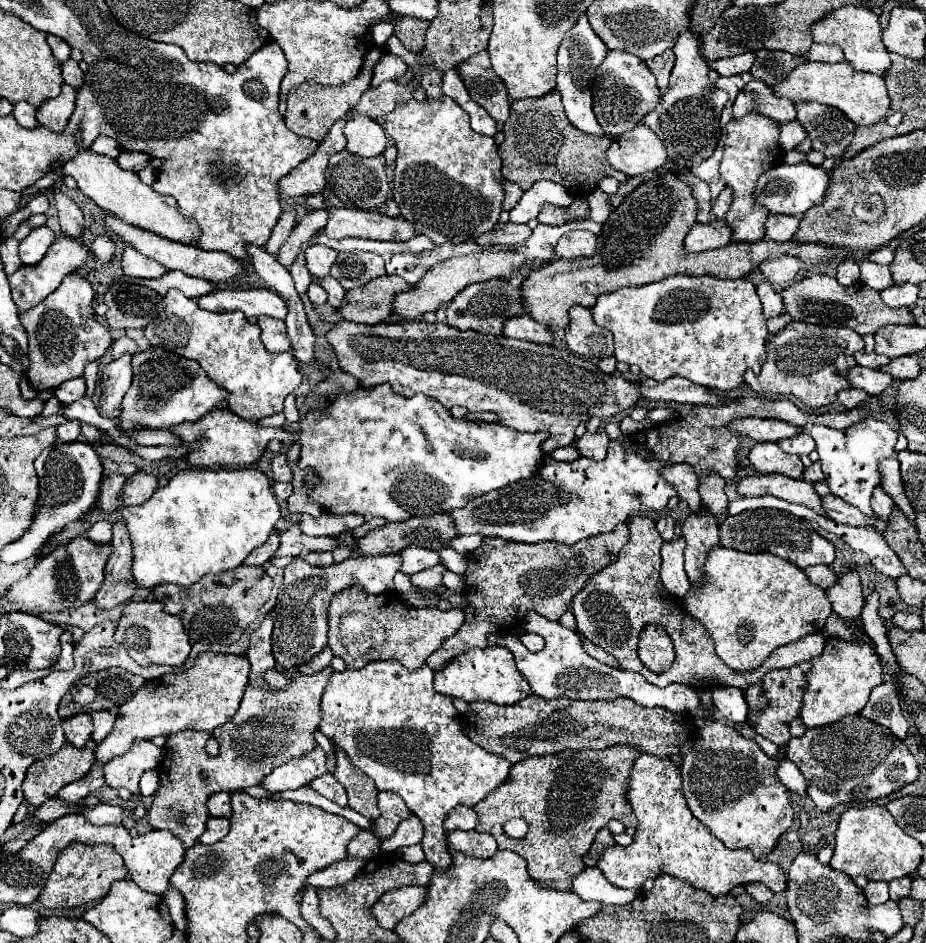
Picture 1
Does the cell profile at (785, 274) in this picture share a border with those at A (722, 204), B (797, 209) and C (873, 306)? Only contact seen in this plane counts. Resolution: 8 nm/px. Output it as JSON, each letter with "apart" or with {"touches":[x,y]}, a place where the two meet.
{"A":"apart","B":"apart","C":{"touches":[787,285]}}

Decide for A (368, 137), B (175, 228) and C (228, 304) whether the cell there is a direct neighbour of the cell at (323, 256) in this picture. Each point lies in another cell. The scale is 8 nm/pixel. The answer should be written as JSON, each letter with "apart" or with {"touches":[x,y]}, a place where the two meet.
{"A":"apart","B":"apart","C":"apart"}

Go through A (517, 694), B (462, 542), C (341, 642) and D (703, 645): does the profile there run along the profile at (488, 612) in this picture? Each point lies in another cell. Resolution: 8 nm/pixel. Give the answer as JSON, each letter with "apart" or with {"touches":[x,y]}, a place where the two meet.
{"A":{"touches":[460,654]},"B":{"touches":[476,548]},"C":{"touches":[448,638]},"D":{"touches":[604,566]}}

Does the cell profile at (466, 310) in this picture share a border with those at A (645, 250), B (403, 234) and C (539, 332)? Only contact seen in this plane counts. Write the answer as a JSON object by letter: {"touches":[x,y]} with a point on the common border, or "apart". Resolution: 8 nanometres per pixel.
{"A":{"touches":[522,300]},"B":"apart","C":{"touches":[510,318]}}

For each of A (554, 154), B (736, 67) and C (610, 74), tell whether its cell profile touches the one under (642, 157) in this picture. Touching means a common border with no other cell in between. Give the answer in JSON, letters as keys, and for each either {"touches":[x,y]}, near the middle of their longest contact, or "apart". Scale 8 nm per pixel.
{"A":{"touches":[609,161]},"B":"apart","C":{"touches":[627,130]}}

